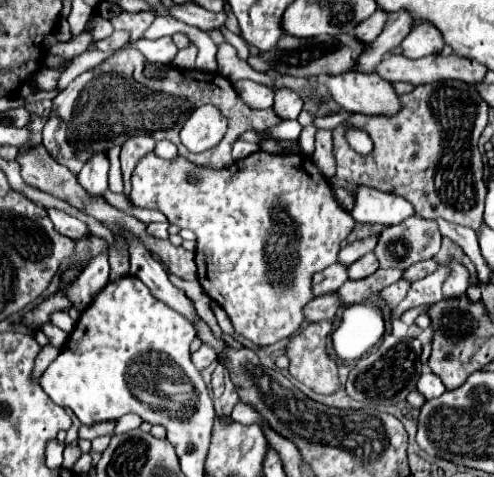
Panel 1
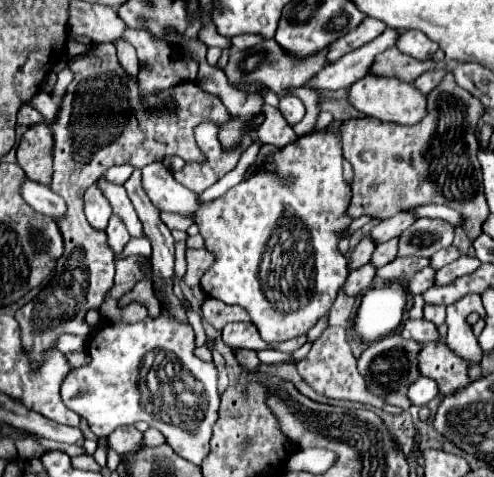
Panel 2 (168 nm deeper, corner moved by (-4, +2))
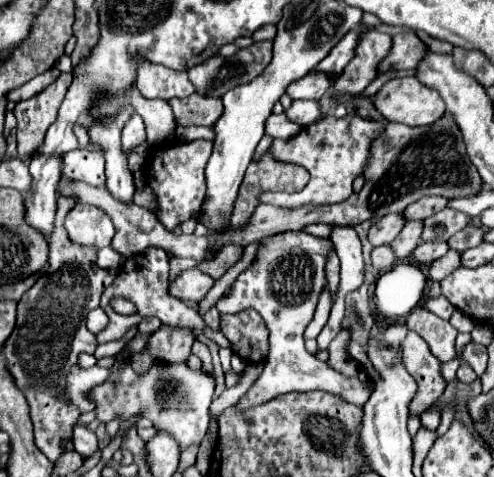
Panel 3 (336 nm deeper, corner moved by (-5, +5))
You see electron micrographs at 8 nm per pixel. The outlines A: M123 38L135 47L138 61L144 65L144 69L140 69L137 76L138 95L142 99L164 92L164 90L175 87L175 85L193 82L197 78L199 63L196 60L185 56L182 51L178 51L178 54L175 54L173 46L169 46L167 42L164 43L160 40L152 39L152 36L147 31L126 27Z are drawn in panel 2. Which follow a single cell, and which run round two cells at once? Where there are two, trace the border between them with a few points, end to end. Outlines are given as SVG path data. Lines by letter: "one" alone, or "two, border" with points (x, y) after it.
A: one

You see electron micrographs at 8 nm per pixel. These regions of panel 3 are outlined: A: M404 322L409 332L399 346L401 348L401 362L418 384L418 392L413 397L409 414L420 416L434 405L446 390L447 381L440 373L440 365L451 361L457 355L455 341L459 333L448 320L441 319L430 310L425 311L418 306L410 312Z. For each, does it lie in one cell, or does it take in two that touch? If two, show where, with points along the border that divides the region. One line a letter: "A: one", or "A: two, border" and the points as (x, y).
A: two, border (409, 331), (414, 331), (427, 344), (429, 350), (442, 362)

